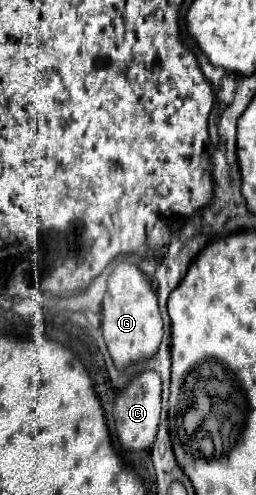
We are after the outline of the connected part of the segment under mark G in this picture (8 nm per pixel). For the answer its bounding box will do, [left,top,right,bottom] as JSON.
[103,261,163,371]

